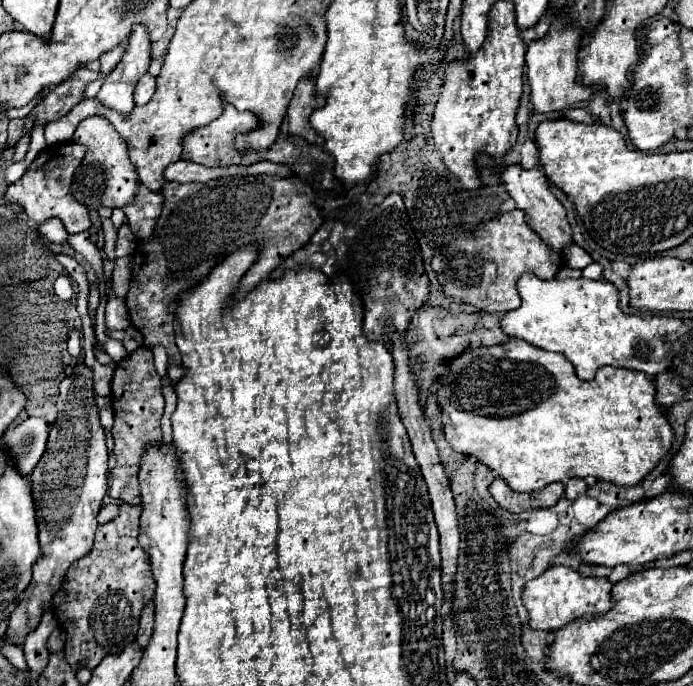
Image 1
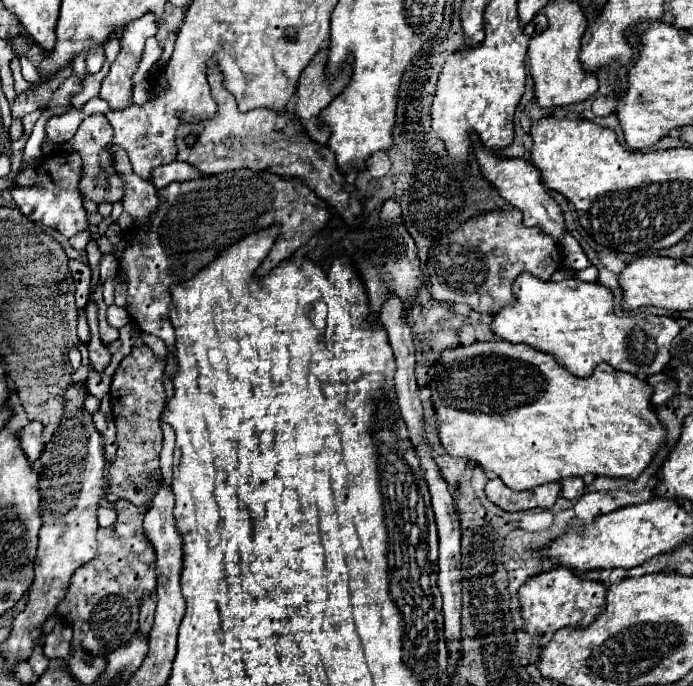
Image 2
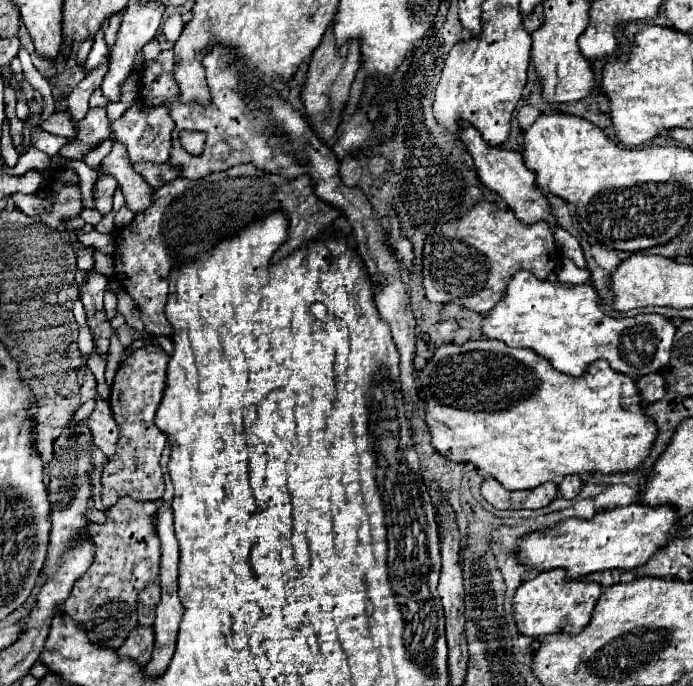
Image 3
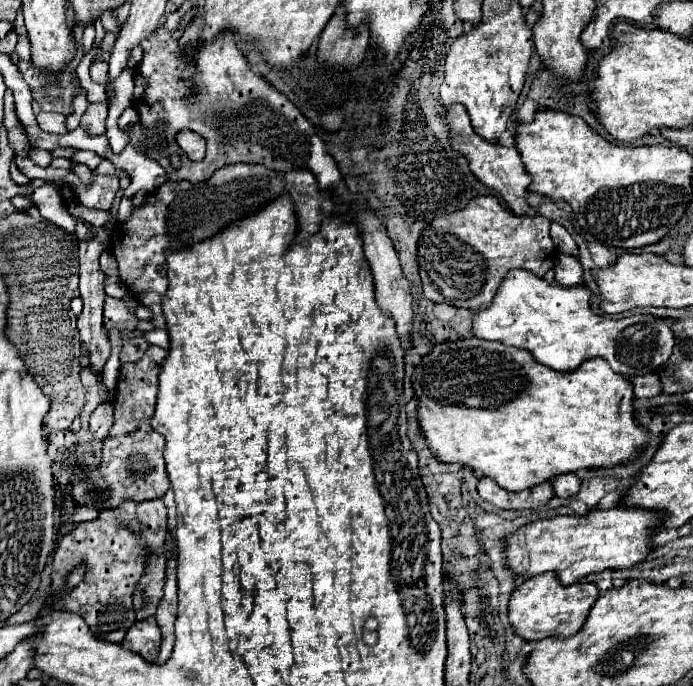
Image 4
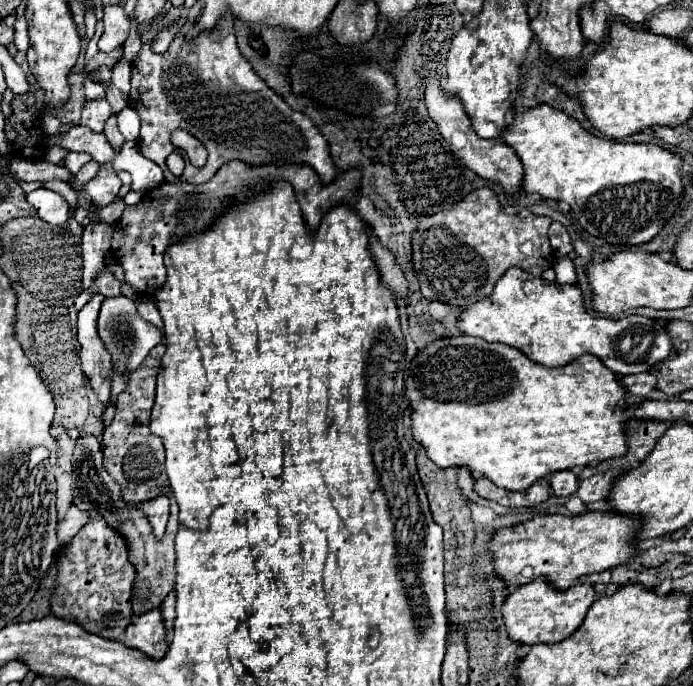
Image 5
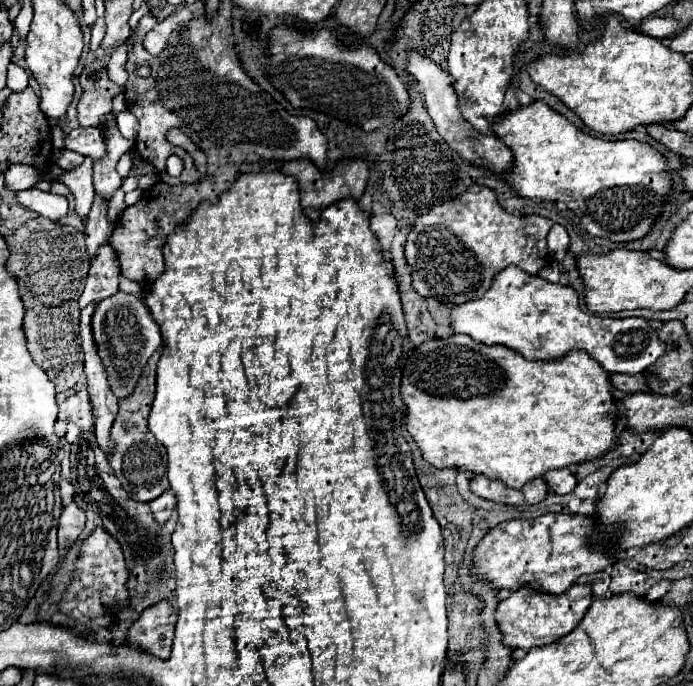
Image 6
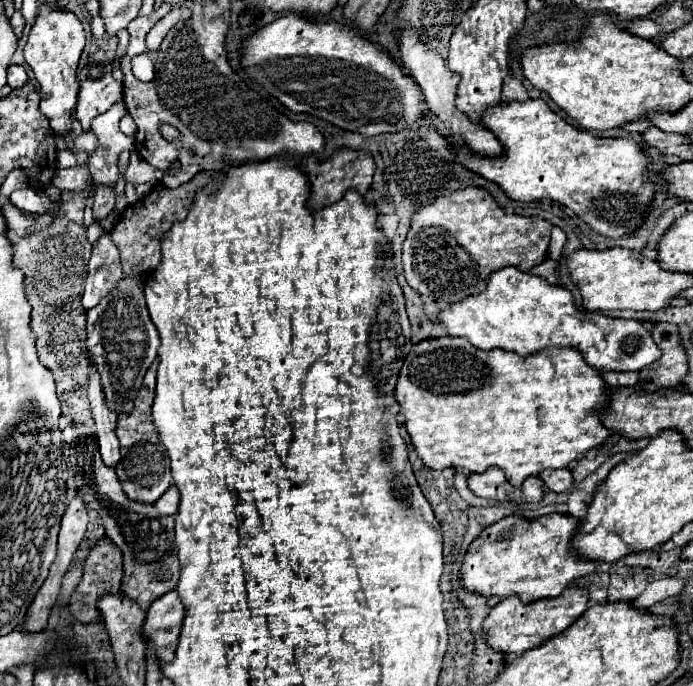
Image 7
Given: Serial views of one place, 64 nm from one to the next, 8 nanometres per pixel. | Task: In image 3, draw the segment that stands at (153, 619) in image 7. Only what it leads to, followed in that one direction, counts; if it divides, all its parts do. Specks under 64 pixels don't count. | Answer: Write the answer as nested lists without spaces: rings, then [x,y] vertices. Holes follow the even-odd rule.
[[[136,626],[126,642],[118,648],[120,656],[134,658],[140,666],[146,666],[152,658],[154,650],[154,628],[152,626]]]

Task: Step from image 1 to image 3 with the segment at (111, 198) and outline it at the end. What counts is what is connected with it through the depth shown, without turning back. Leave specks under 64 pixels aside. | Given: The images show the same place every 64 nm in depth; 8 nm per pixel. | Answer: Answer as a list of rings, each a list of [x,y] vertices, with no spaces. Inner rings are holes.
[[[90,108],[84,120],[78,122],[76,132],[78,132],[78,140],[62,146],[58,152],[60,156],[82,160],[84,152],[88,152],[98,142],[110,136],[110,122],[106,118],[106,108]]]

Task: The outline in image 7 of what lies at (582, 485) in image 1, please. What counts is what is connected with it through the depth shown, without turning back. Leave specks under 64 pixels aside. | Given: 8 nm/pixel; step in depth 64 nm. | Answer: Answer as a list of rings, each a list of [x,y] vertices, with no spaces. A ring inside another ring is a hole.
[[[552,468],[542,470],[540,472],[540,478],[546,484],[546,488],[552,490],[552,492],[566,492],[574,484],[572,472],[568,468],[564,468],[564,470],[552,470]]]

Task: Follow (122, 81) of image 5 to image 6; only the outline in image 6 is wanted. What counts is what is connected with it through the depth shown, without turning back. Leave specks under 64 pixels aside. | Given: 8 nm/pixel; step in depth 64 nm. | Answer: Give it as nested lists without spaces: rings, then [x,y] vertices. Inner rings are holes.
[[[132,38],[124,40],[118,48],[114,48],[110,64],[108,64],[108,76],[112,82],[118,82],[120,88],[124,88],[128,80],[128,72],[124,70],[124,64],[126,64],[126,52],[130,50],[130,46],[132,46]]]

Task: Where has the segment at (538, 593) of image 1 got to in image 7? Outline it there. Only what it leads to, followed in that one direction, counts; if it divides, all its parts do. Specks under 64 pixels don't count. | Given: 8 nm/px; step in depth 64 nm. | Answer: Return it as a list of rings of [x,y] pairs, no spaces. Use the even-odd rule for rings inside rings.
[[[568,586],[560,596],[556,598],[542,598],[530,604],[522,604],[518,596],[504,598],[498,602],[490,614],[486,616],[482,624],[482,632],[486,636],[486,644],[502,654],[522,654],[530,648],[540,646],[550,636],[564,632],[574,620],[578,620],[588,606],[588,590],[578,586]]]

